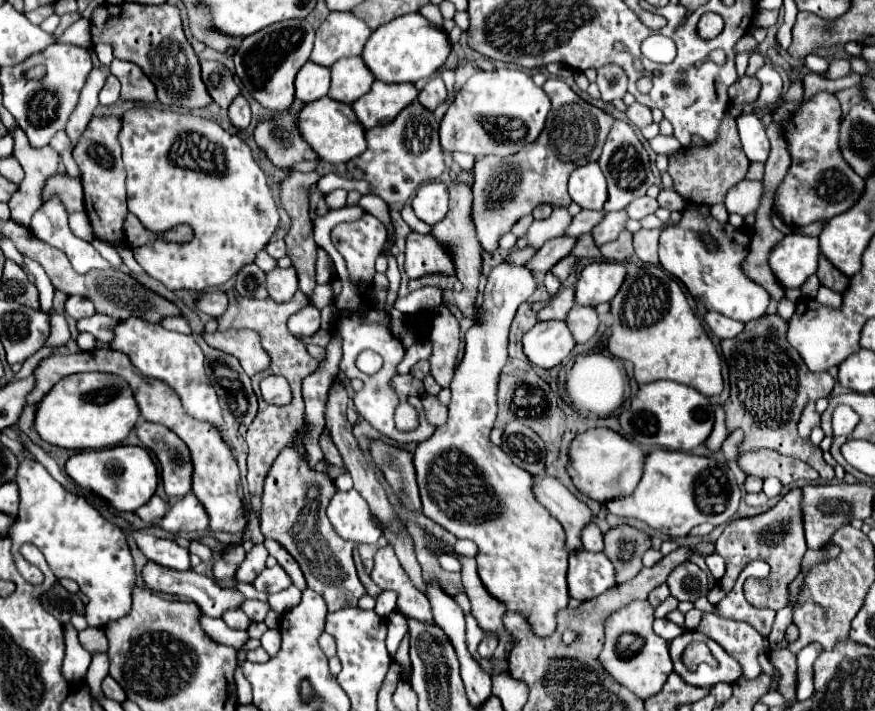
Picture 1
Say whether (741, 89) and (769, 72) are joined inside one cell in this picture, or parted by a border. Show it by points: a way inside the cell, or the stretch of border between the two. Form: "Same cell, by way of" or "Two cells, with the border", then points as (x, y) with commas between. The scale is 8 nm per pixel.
Two cells, with the border (752, 74), (762, 84), (759, 98), (754, 104)

